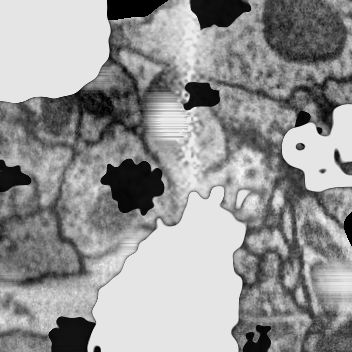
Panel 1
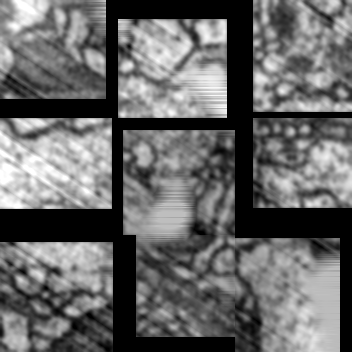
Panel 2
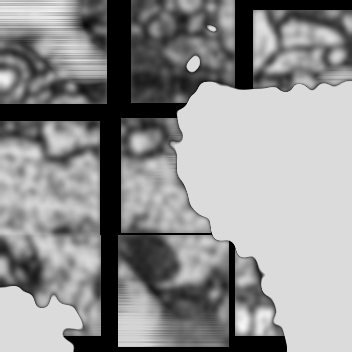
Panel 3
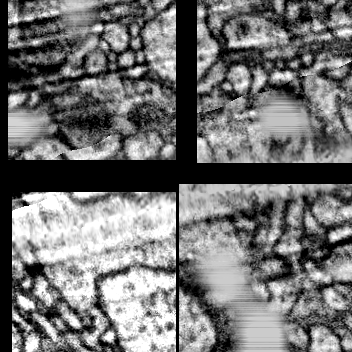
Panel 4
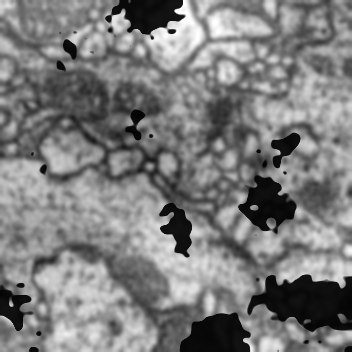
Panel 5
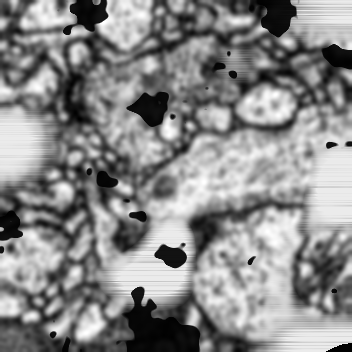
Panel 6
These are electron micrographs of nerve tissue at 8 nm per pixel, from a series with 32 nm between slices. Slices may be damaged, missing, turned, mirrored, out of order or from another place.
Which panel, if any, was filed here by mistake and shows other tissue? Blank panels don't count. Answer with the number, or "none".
1

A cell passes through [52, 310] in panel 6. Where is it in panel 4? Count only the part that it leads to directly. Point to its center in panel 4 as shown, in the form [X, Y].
[351, 321]

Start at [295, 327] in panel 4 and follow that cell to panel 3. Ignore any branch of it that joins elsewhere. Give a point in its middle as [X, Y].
[241, 321]

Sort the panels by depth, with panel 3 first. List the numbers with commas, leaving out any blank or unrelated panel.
3, 5, 2, 4, 6

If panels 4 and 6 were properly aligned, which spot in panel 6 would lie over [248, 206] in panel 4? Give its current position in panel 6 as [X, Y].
[137, 177]

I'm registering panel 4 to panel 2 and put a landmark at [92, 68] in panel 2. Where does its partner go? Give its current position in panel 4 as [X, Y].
[294, 345]

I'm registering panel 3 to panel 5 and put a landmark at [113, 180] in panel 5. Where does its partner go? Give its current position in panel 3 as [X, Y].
[133, 157]

